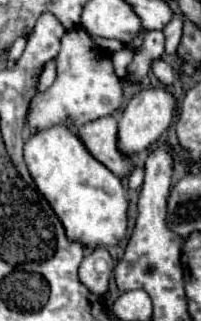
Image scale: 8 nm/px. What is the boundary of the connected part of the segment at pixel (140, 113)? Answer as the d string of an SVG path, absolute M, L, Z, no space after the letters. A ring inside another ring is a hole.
M140 89L118 115L118 149L124 157L134 157L146 151L170 125L174 111L174 97L166 89Z

